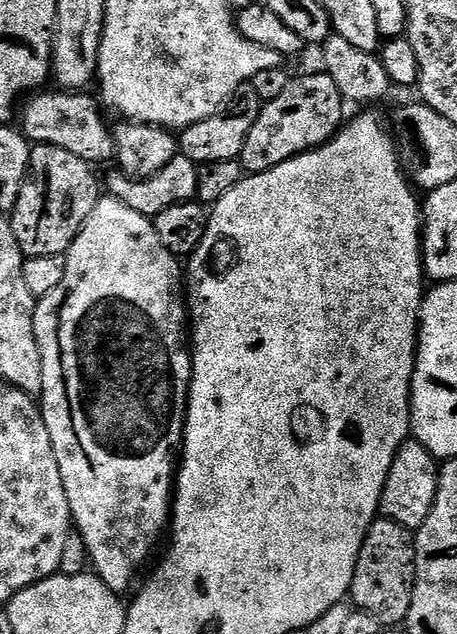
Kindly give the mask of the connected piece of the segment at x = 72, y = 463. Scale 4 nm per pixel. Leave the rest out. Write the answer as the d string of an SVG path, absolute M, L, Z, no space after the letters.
M101 196L64 257L63 288L68 289L68 294L60 309L60 330L56 333L60 349L56 345L49 349L47 346L43 354L45 366L60 364L60 369L49 368L45 372L42 412L46 431L50 431L54 455L58 459L58 471L62 471L62 487L66 487L66 499L72 512L71 524L75 532L82 535L96 576L106 583L106 587L110 587L110 591L121 595L127 594L128 588L133 588L132 580L136 572L147 563L152 548L159 543L163 533L165 536L170 525L170 506L174 496L172 448L181 444L184 435L184 414L188 412L188 388L192 382L192 354L186 348L186 297L182 292L181 274L180 277L176 274L176 264L177 258L164 246L162 239L158 239L155 224L149 218L134 211L134 207L126 207L126 203L114 196Z

